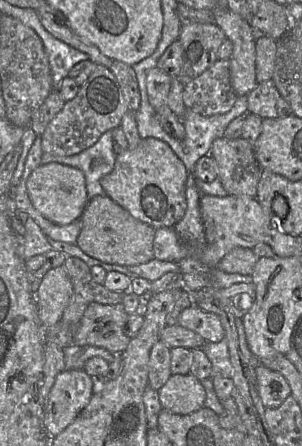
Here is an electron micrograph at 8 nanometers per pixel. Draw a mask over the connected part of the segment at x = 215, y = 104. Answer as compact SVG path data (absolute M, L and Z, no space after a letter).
M218 59L202 74L184 82L183 101L186 108L203 116L227 113L237 99L231 85L230 59Z

